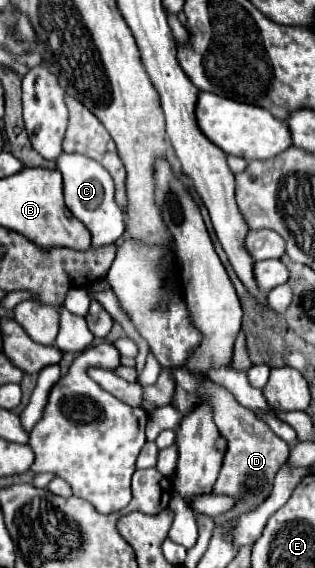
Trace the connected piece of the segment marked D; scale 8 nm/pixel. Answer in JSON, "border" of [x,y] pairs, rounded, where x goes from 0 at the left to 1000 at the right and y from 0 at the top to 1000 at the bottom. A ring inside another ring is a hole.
{"border":[[[546,651],[546,655],[559,665],[559,694],[552,694],[546,711],[584,732],[603,729],[629,711],[667,711],[673,729],[679,729],[679,746],[686,746],[692,761],[724,775],[724,792],[711,799],[705,827],[679,852],[679,870],[717,870],[717,873],[749,877],[749,894],[724,905],[679,912],[679,919],[724,919],[787,898],[806,898],[838,877],[851,877],[870,838],[921,799],[914,782],[895,771],[883,771],[851,754],[844,743],[832,743],[794,722],[762,715],[724,687],[679,680],[679,673],[667,673],[667,669],[622,665],[622,658],[603,658],[597,651]]]}

